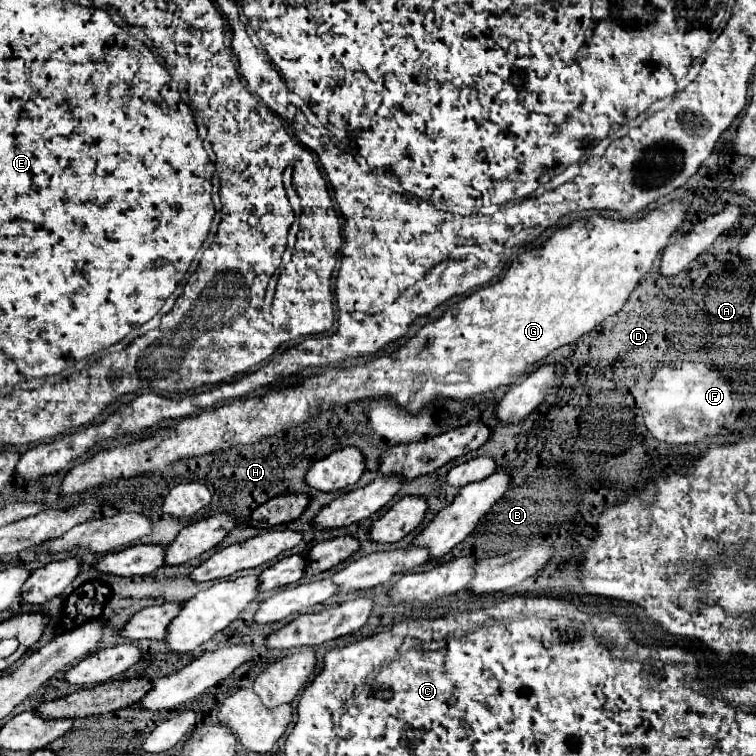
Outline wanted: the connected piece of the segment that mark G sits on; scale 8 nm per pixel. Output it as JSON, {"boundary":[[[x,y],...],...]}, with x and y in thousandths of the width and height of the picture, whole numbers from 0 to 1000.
{"boundary":[[[882,269],[874,276],[858,279],[845,292],[811,292],[806,287],[784,284],[782,290],[761,292],[758,298],[739,303],[718,327],[697,329],[687,345],[676,348],[668,366],[652,377],[636,380],[626,390],[615,393],[612,398],[597,403],[589,417],[549,440],[528,464],[517,470],[507,470],[493,475],[485,485],[467,485],[448,491],[448,501],[440,509],[440,501],[430,501],[427,496],[406,501],[396,512],[374,515],[374,517],[356,517],[343,528],[311,528],[284,544],[269,544],[261,552],[239,554],[226,567],[210,570],[208,575],[179,583],[176,589],[131,597],[118,610],[94,618],[81,639],[81,657],[110,655],[120,644],[147,642],[157,634],[176,634],[176,631],[200,631],[218,620],[224,620],[231,610],[255,607],[279,602],[287,597],[298,597],[311,589],[335,589],[348,581],[356,581],[372,570],[382,570],[409,554],[411,546],[427,546],[446,536],[459,536],[475,528],[515,528],[525,538],[536,541],[538,546],[549,549],[560,541],[567,541],[581,528],[602,528],[618,530],[628,522],[655,517],[665,509],[681,509],[681,504],[697,496],[697,488],[705,480],[718,478],[734,462],[761,454],[769,443],[784,438],[800,419],[813,417],[824,401],[829,398],[832,388],[843,380],[845,369],[856,364],[872,340],[874,329],[882,324],[885,313],[901,300],[906,292],[906,271],[901,269]]]}

